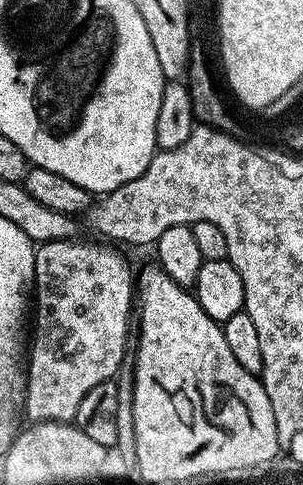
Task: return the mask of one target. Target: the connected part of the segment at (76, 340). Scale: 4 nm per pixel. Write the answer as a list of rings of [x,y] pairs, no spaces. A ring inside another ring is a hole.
[[[77,240],[47,241],[35,249],[33,279],[37,330],[34,333],[32,330],[31,348],[27,353],[23,406],[24,412],[30,413],[33,419],[72,422],[83,395],[87,395],[91,387],[99,387],[99,383],[114,380],[126,356],[125,335],[129,331],[129,304],[133,301],[133,273],[120,248],[109,243],[96,245],[93,241]]]

